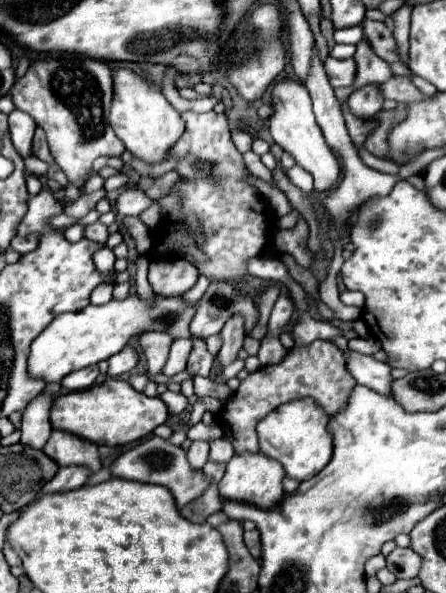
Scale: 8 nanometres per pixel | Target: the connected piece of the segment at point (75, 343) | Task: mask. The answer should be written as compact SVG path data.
M136 294L128 296L122 302L110 300L104 306L86 306L80 312L64 312L58 314L32 342L28 356L28 372L30 378L44 380L46 384L60 384L64 376L70 372L82 370L86 366L98 364L100 360L108 360L118 354L132 336L150 332L150 330L166 330L174 334L174 338L192 338L190 336L190 320L194 316L194 308L186 308L182 298L158 298L154 308L148 308Z

